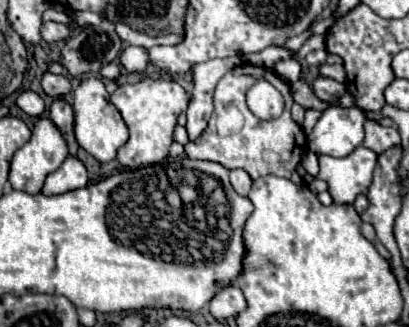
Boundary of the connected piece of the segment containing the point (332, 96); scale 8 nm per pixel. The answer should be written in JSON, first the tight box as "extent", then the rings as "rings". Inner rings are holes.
{"extent":[314,78,346,106],"rings":[[[316,78],[316,82],[314,82],[314,94],[316,94],[322,102],[328,102],[328,104],[338,106],[340,98],[344,96],[344,92],[346,92],[344,84],[340,84],[340,82],[336,82],[336,80]]]}

